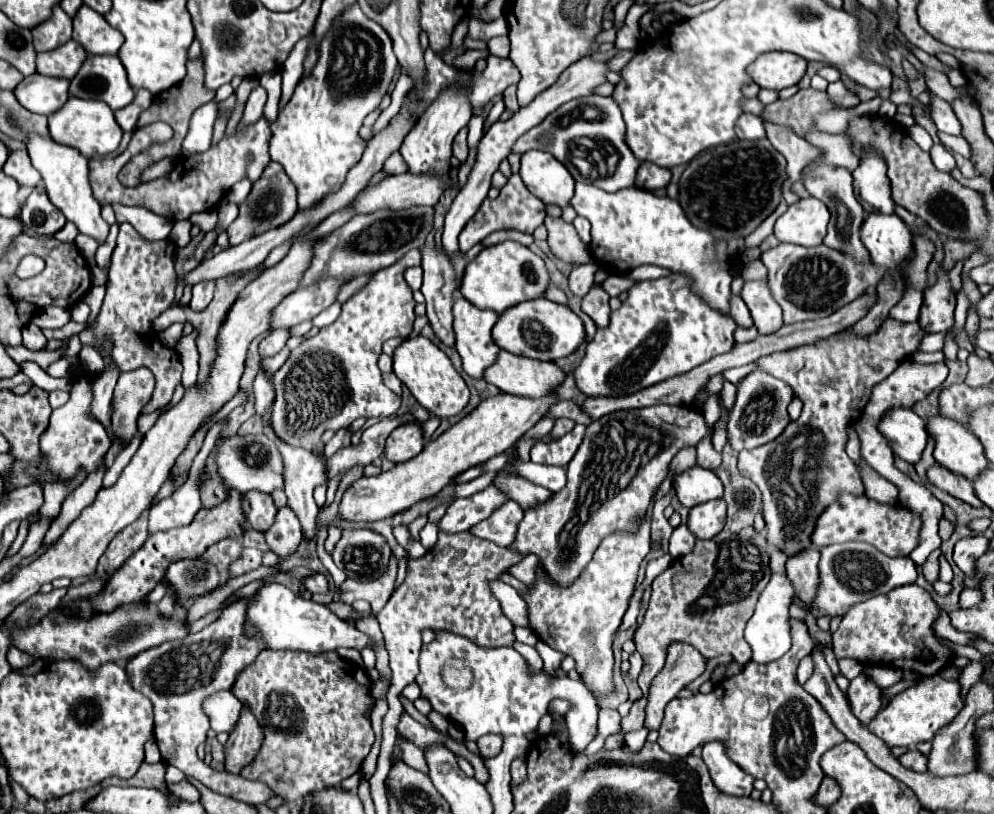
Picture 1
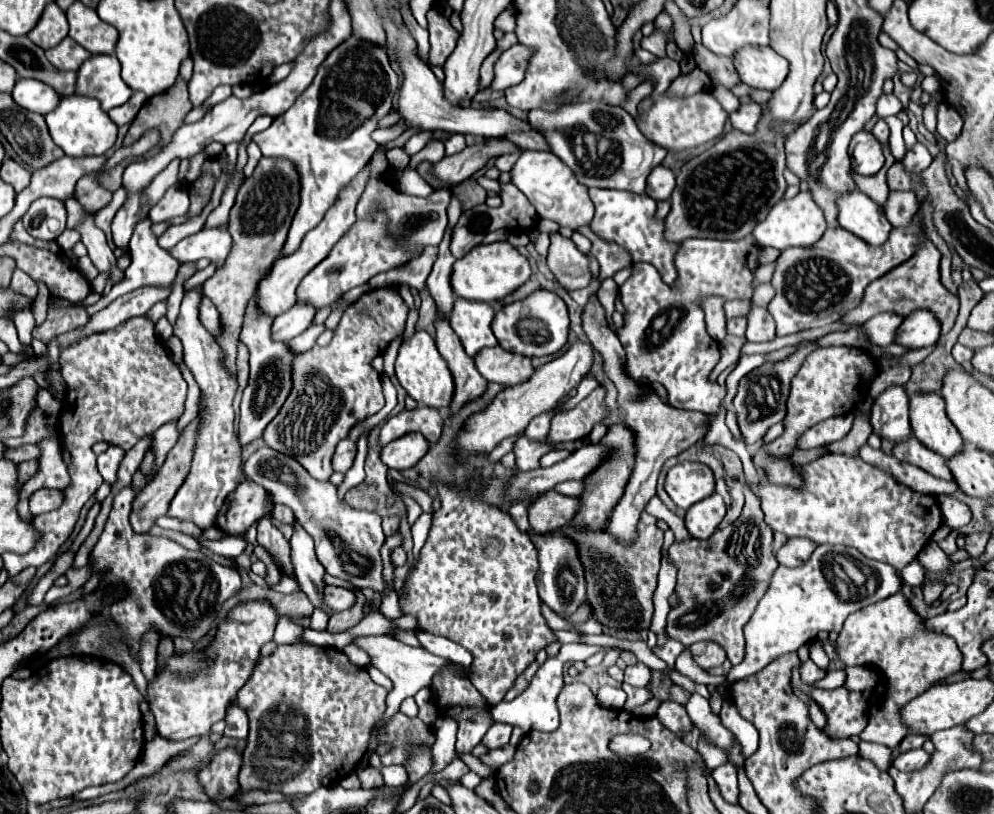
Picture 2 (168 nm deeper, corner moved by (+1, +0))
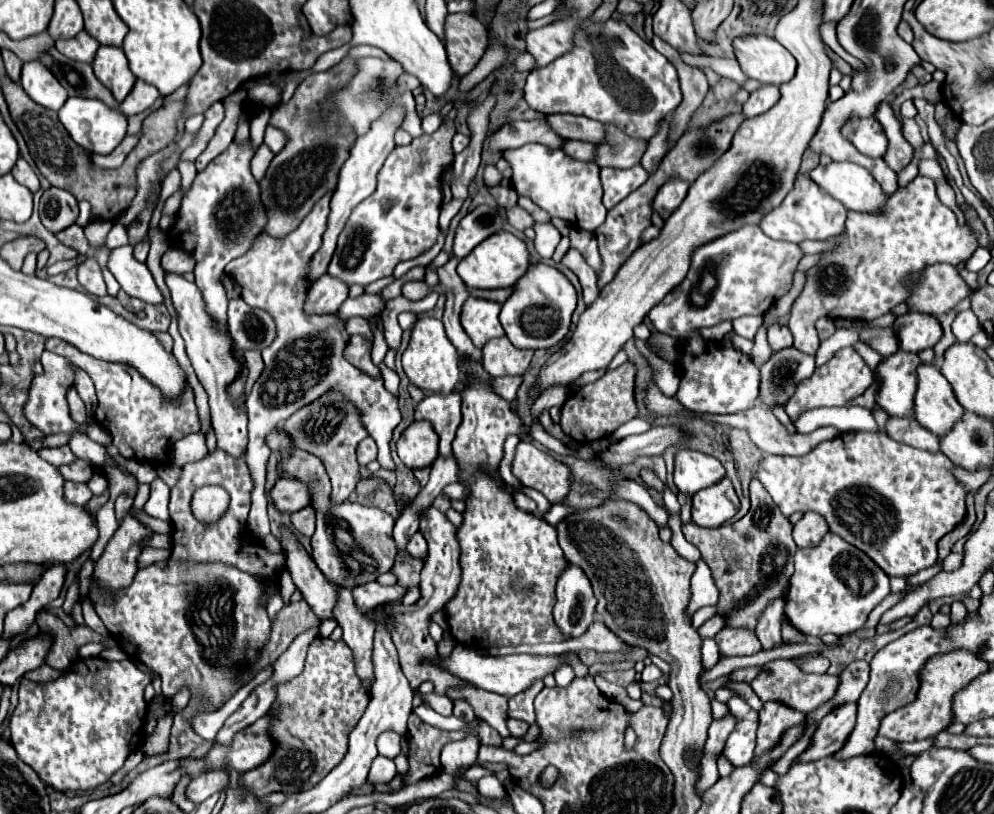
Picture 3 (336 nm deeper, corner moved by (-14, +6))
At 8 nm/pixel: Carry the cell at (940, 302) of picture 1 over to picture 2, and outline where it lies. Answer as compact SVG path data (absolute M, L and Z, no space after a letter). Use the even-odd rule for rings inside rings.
M917 310L909 314L909 318L905 318L895 332L895 342L909 350L931 346L937 340L939 340L937 318L933 318L925 310Z

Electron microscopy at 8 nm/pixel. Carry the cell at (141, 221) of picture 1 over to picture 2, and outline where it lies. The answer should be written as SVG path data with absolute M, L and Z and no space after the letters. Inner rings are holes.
M145 218L141 220L137 226L135 226L135 232L131 236L131 242L129 242L129 256L131 256L131 266L125 270L125 278L123 282L119 282L119 286L111 288L111 292L103 294L99 298L99 302L95 302L93 306L87 306L87 312L89 314L95 314L99 308L105 308L109 302L113 302L115 298L135 290L135 288L143 288L143 286L157 286L157 288L169 288L177 276L177 270L179 270L179 262L169 256L159 244L157 244L157 238L153 236L151 232L151 220Z

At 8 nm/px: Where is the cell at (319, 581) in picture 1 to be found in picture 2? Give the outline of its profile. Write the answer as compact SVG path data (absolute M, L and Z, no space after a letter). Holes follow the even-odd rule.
M325 586L325 602L329 602L329 606L333 606L333 610L347 610L355 604L355 594L351 590L345 588L337 588L337 586Z

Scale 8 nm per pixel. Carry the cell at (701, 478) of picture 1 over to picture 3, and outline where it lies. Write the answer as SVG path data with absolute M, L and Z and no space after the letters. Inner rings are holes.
M682 450L676 454L674 484L686 496L694 496L696 492L720 482L724 476L726 470L714 456L692 450Z

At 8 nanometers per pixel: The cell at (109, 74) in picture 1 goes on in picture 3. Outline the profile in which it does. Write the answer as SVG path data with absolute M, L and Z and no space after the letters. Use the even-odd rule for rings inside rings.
M100 46L92 62L96 78L114 94L116 102L122 102L134 88L136 76L128 68L124 50L118 46Z

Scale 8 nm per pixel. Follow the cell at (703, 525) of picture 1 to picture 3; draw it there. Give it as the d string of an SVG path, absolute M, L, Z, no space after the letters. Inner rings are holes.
M728 478L692 496L692 520L704 528L718 528L740 510L740 500Z

